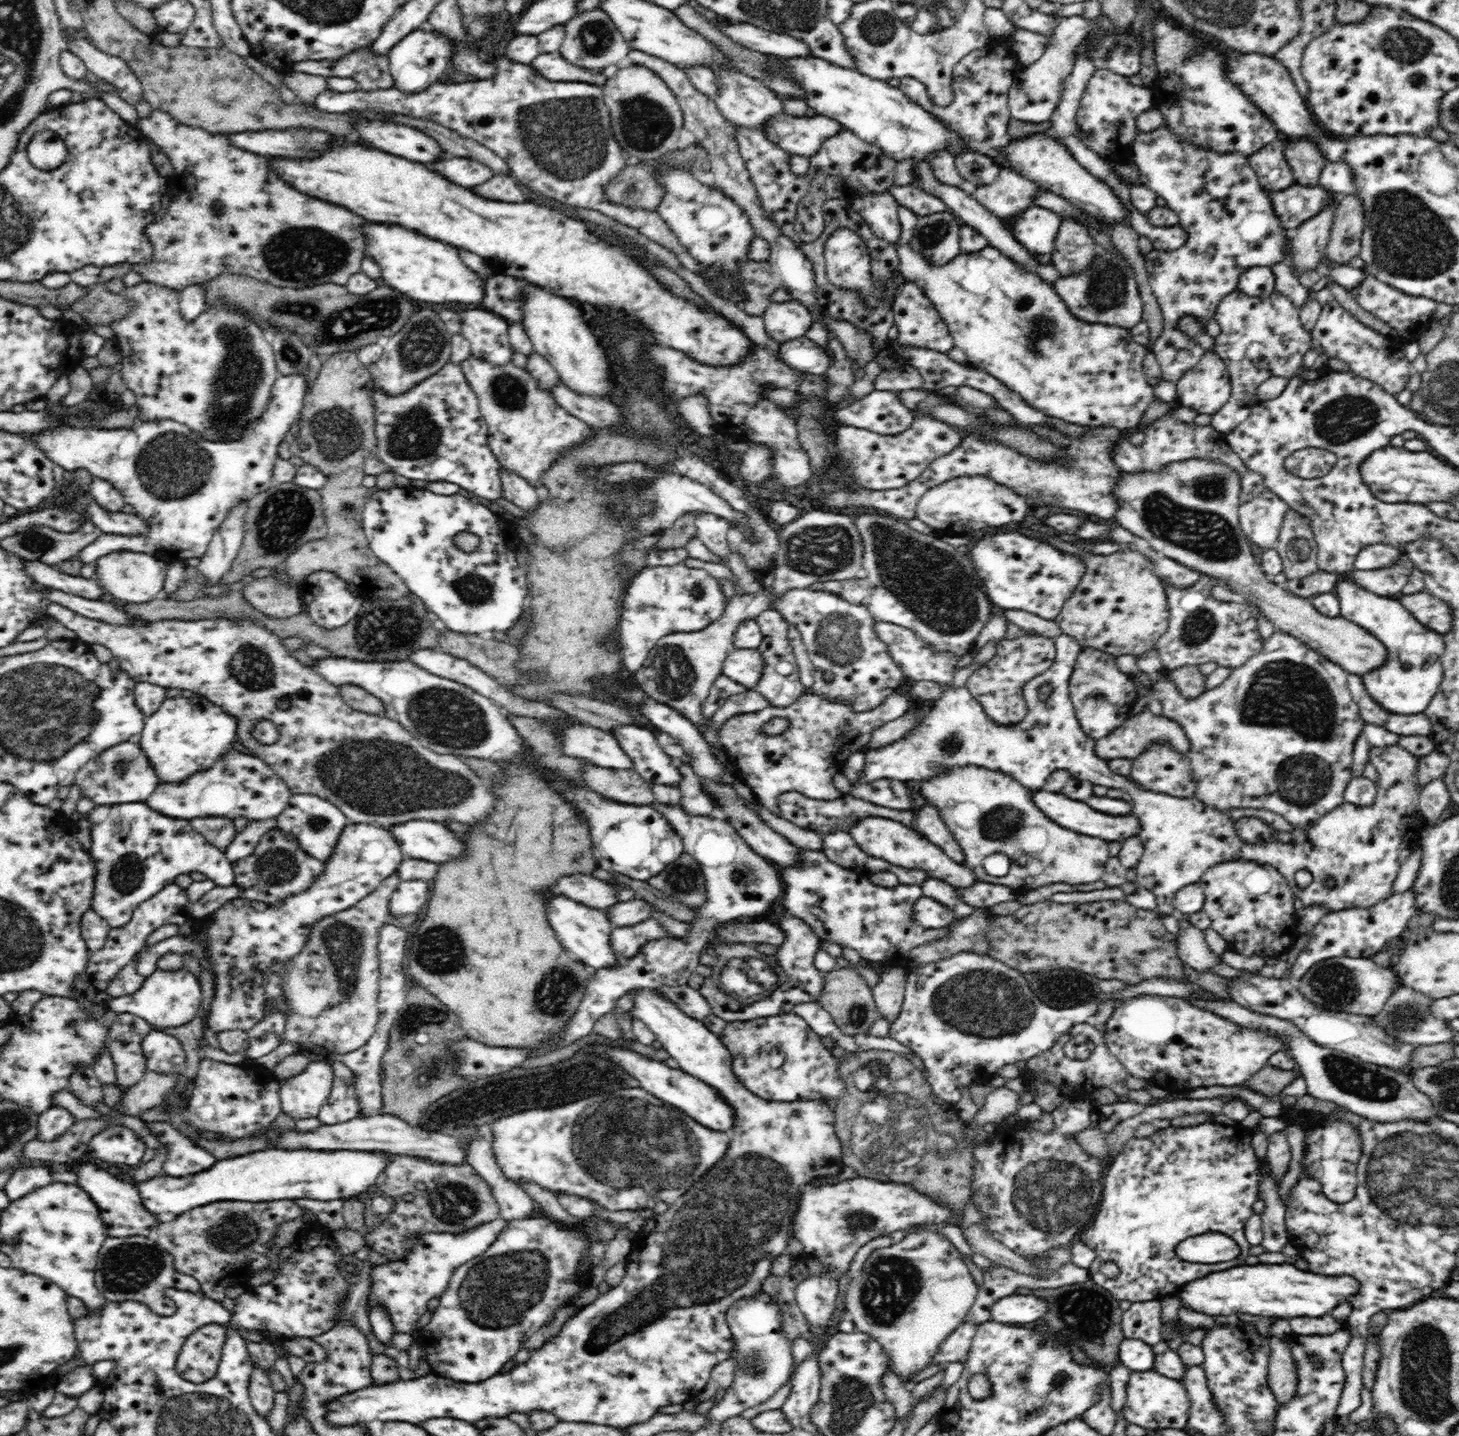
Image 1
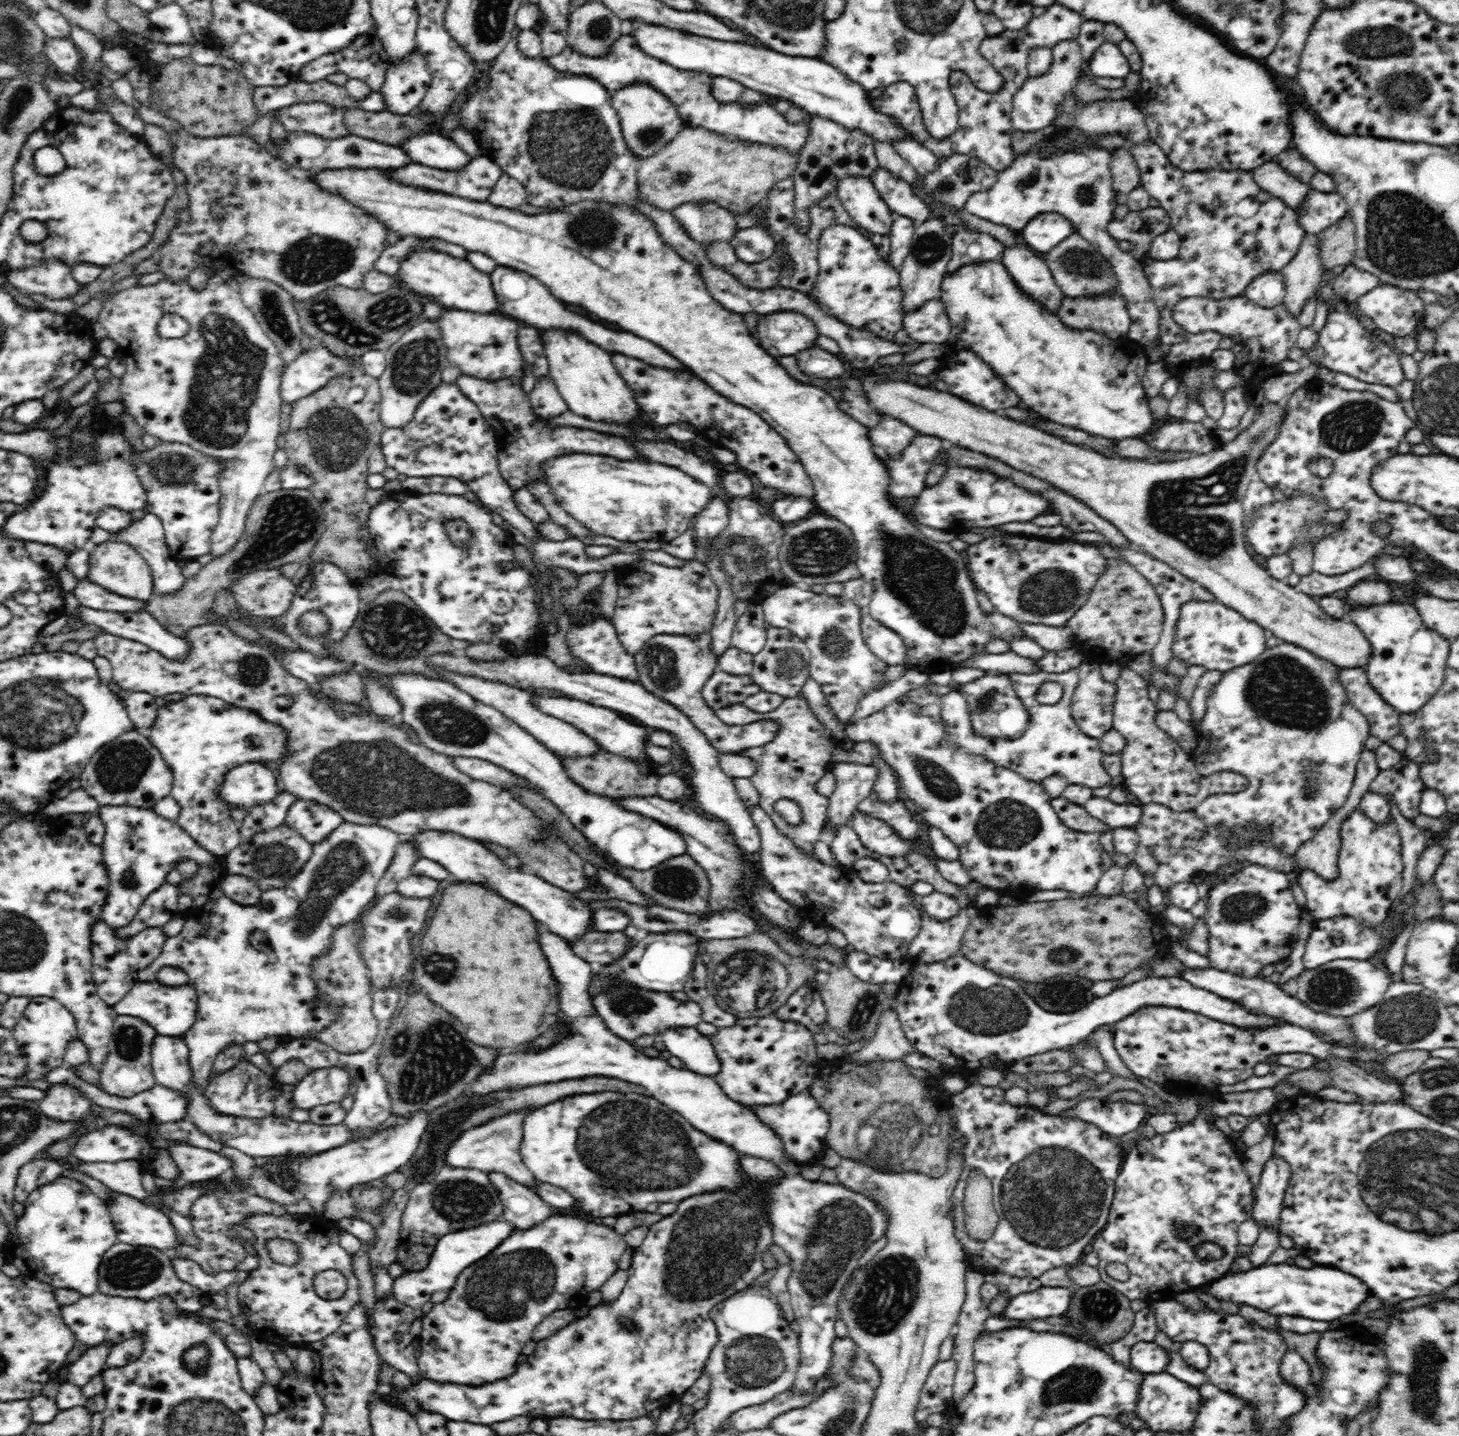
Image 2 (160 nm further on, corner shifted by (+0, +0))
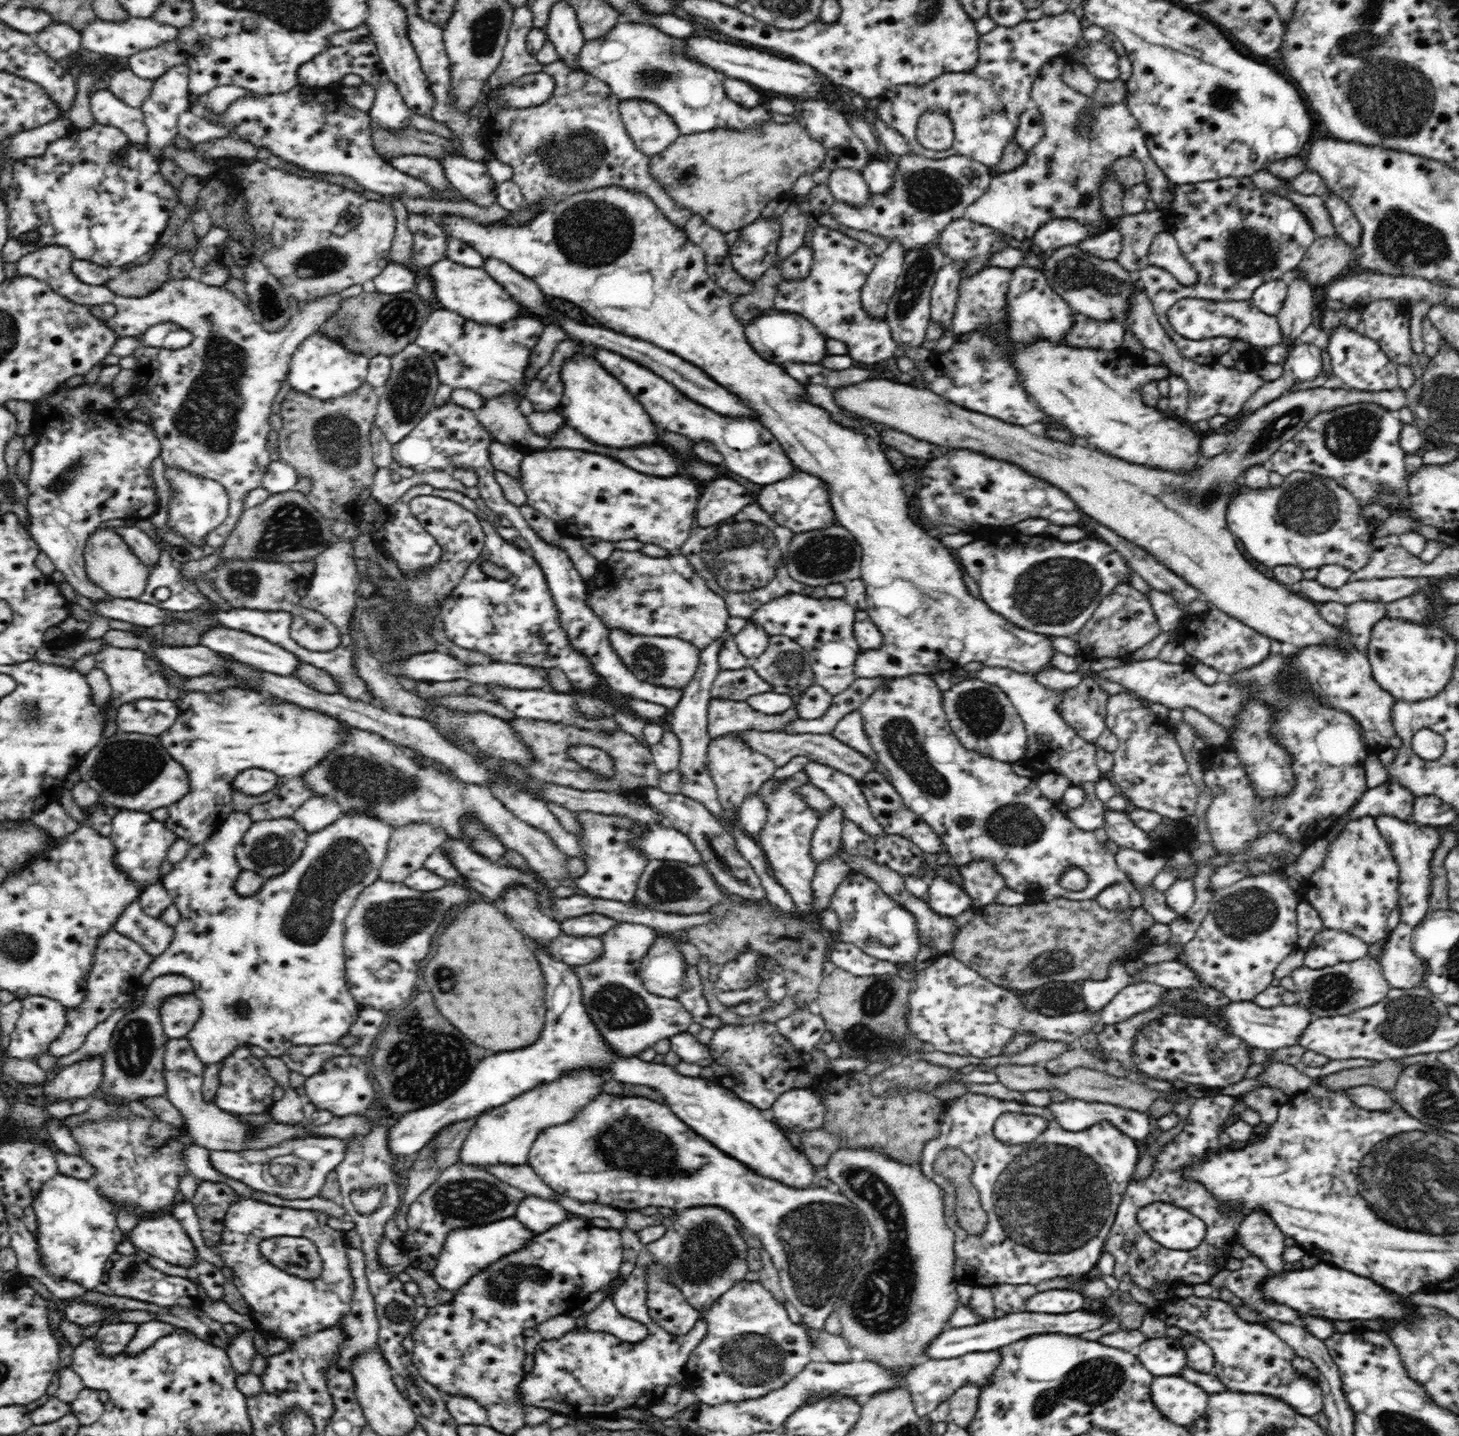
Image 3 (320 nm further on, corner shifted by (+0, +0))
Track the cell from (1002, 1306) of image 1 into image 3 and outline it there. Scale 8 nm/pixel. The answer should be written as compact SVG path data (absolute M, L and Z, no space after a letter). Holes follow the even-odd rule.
M1047 1290L1037 1292L1026 1303L1026 1310L1034 1313L1066 1314L1090 1306L1090 1301L1080 1290Z

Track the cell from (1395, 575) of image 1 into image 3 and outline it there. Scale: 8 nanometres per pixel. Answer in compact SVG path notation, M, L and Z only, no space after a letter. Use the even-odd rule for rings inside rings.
M1360 601L1347 605L1346 610L1344 628L1348 631L1352 646L1361 653L1367 654L1373 626L1385 617L1385 604Z

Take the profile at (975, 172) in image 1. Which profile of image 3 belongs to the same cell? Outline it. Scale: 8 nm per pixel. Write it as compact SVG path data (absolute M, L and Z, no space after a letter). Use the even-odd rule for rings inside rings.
M904 154L896 164L894 182L888 192L871 193L862 206L835 200L829 212L831 218L848 228L882 237L888 244L898 241L906 256L922 247L938 246L945 226L966 218L968 206L988 190L993 176L991 168L968 157L954 155L936 160Z

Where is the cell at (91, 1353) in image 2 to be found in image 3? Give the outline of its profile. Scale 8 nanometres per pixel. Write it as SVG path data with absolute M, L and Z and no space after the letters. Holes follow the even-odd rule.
M123 1322L101 1326L94 1336L101 1352L109 1357L122 1357L127 1344L130 1344L131 1338L136 1334L138 1325L138 1323Z

